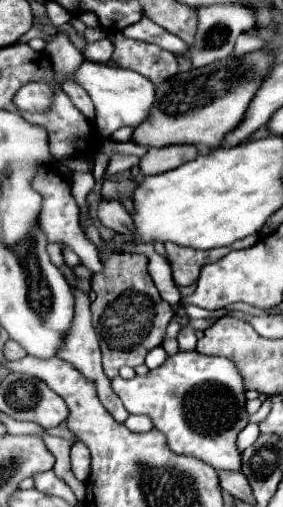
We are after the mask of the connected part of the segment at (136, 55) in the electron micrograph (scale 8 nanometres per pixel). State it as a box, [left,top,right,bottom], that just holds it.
[108,33,178,85]

